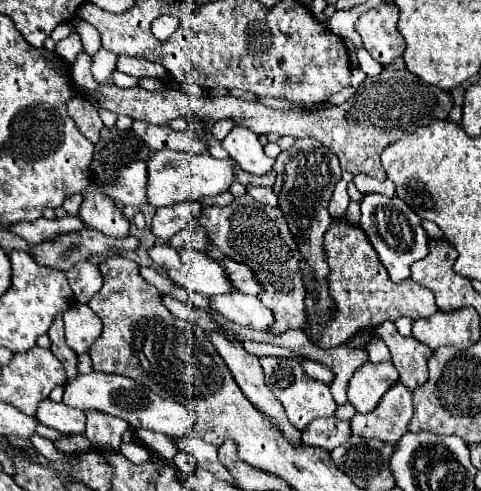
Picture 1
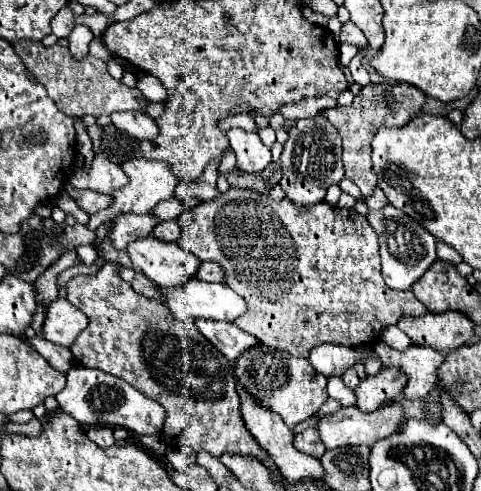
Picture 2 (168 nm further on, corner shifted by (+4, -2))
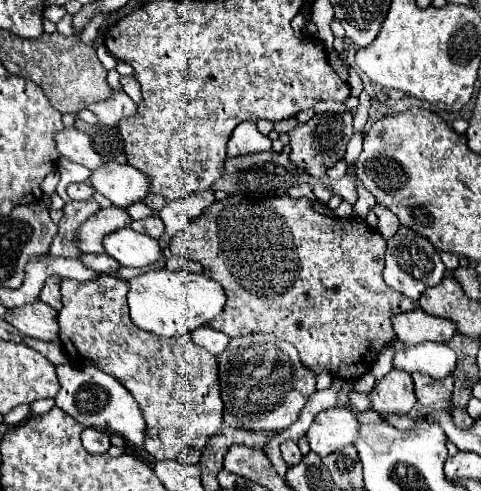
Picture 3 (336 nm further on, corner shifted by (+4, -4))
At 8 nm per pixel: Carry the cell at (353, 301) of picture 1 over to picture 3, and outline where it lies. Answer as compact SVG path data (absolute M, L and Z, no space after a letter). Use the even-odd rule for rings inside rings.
M288 194L284 196L276 196L276 198L246 198L246 196L228 196L220 202L214 202L212 206L208 206L200 218L192 220L190 226L180 232L172 242L170 242L170 252L176 256L184 256L190 260L196 260L204 266L204 274L212 280L216 280L226 294L226 304L224 304L224 312L220 314L220 318L212 318L212 322L208 322L208 326L212 326L214 330L220 330L224 334L228 334L230 338L236 336L248 336L248 334L274 334L276 338L282 338L286 342L290 342L298 354L300 354L300 362L302 366L308 366L308 370L312 370L316 376L320 372L330 372L334 378L340 380L358 380L360 376L364 376L370 366L374 364L374 360L378 358L380 350L390 344L396 334L392 330L392 322L390 318L398 312L410 312L416 306L404 298L402 294L396 294L396 290L392 290L390 286L386 286L386 282L382 280L382 270L384 270L384 250L386 250L386 240L380 238L380 234L370 228L366 222L356 220L356 218L328 218L320 212L314 212L308 198L290 198Z

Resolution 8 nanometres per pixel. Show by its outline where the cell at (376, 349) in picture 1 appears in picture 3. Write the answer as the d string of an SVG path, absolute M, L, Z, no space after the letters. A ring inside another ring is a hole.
M370 372L370 374L366 374L366 376L362 376L360 380L354 382L354 390L362 392L362 394L370 394L372 388L374 388L374 384L376 384L376 378L374 378L372 372Z

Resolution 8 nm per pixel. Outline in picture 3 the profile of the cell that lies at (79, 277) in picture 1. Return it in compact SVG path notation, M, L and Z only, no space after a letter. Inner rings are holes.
M104 162L88 176L96 192L112 200L116 206L126 208L134 202L140 202L148 194L148 176L130 164Z

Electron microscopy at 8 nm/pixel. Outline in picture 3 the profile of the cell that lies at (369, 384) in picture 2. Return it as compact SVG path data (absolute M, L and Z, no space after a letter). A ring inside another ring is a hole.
M390 370L380 382L376 382L370 400L380 414L408 414L416 404L412 376L402 370Z

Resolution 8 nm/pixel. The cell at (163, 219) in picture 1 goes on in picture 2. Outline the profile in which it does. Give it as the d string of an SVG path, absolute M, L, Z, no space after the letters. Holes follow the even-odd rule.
M124 214L112 228L112 244L118 250L124 250L132 240L142 240L152 234L156 224L158 218L152 214Z

